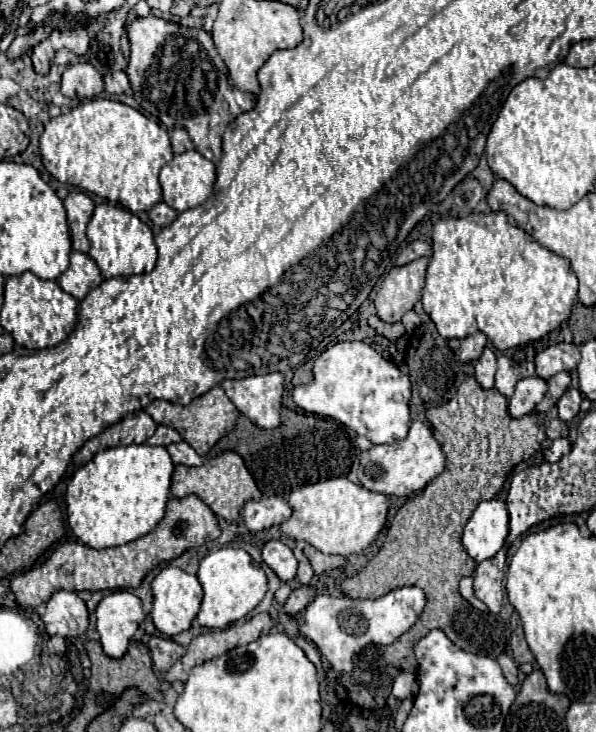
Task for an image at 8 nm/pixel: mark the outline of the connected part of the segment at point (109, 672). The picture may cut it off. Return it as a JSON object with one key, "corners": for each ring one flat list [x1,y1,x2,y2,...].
{"corners":[[91,640,91,642,87,642,85,648,87,648,89,660,91,660,91,672,93,672,93,676,97,678,101,690,105,690,105,692,109,692,109,694,113,694,113,696,121,696,125,688,135,686,135,688,139,688,139,690,143,688,143,692,145,692,149,698,153,698,153,700,163,700,161,682,159,682,157,676,153,676,155,672,153,672,151,656,149,656,149,650,147,650,147,646,145,646,143,642,133,640,131,646,129,646,129,650,127,650,127,654,125,654,123,658,119,658,119,660,109,658,109,656,103,652,103,648,101,648,99,642,93,642,93,640]]}

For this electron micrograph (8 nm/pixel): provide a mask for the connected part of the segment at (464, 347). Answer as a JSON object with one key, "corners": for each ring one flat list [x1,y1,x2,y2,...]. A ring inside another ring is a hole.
{"corners":[[475,332,461,340,461,362,471,362,477,360,487,344,487,336,483,332]]}

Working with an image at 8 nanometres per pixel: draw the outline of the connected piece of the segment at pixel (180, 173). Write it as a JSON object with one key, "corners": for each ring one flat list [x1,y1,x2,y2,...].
{"corners":[[189,150,163,166,159,178,163,202,177,212,183,212,203,204,213,194,215,164,197,150]]}

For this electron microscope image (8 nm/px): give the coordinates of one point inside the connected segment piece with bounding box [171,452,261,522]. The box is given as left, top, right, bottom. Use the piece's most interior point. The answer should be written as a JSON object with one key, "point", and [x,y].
{"point":[224,483]}

